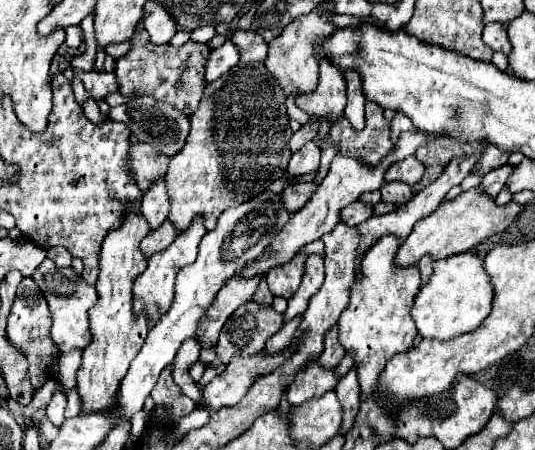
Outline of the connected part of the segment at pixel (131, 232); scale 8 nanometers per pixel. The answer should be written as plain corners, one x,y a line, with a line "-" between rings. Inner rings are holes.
127,208
123,212
121,226
111,230
99,252
99,300
89,312
91,344
83,348
83,362
77,370
77,390
83,398
83,412
103,412
115,404
115,392
121,378
127,374
131,360
143,346
149,332
145,316
133,312
133,282
147,268
147,256
139,248
141,240
149,234
149,224
141,216
139,208

